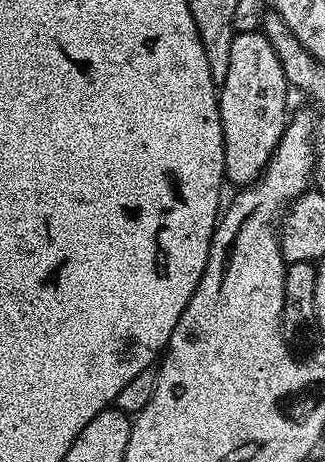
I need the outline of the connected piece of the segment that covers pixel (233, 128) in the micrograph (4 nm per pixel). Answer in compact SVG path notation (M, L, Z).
M262 30L251 32L241 31L233 41L233 53L229 57L229 73L225 73L225 81L218 88L219 112L223 126L223 141L225 147L225 179L228 184L246 185L258 179L259 174L267 168L271 154L277 149L283 131L287 127L289 110L287 111L287 91L289 84L281 69L279 54L269 45Z

